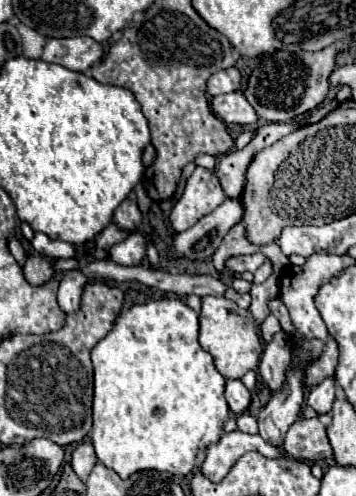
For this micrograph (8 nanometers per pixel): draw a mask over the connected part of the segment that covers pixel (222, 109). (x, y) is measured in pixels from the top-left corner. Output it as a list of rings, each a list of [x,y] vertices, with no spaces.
[[[230,92],[230,94],[222,94],[222,96],[214,96],[212,98],[212,110],[226,124],[246,126],[246,124],[258,122],[254,108],[250,106],[250,102],[244,98],[242,92]]]

